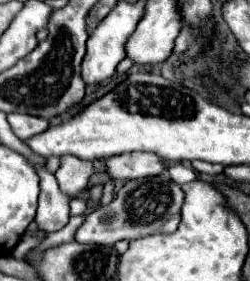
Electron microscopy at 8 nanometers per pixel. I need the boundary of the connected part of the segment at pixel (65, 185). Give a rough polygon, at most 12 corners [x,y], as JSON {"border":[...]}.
{"border":[[62,155],[56,179],[66,195],[88,187],[90,161]]}

